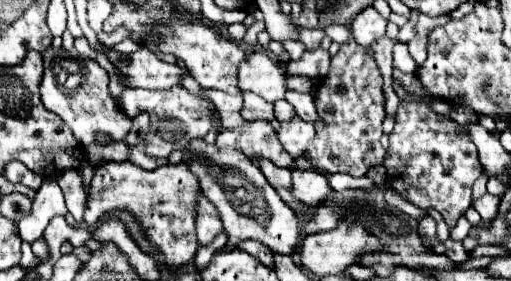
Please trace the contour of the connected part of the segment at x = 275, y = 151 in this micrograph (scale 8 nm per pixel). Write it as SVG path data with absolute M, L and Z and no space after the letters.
M263 119L261 121L249 121L243 127L223 129L217 135L217 143L241 147L241 151L255 161L257 161L257 157L265 157L265 159L273 161L277 167L291 169L293 159L277 141L277 135L275 135L269 121L263 121Z

